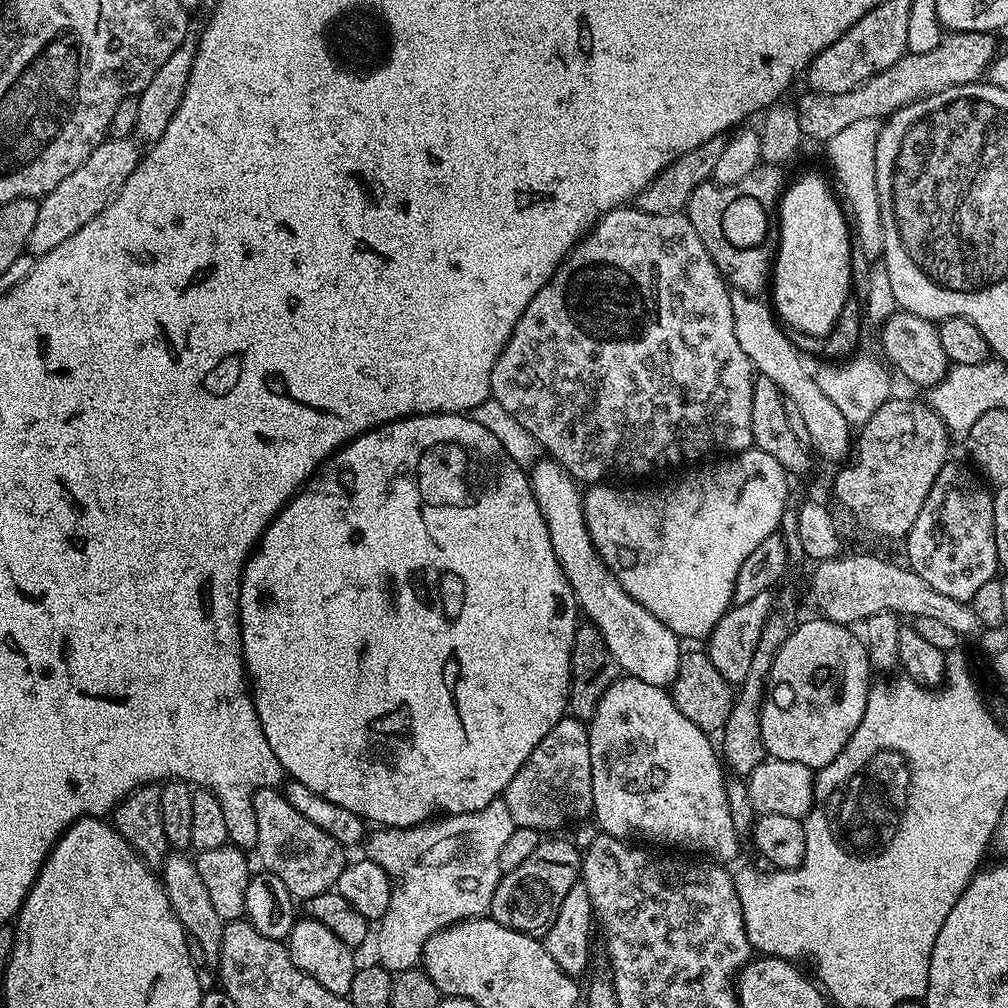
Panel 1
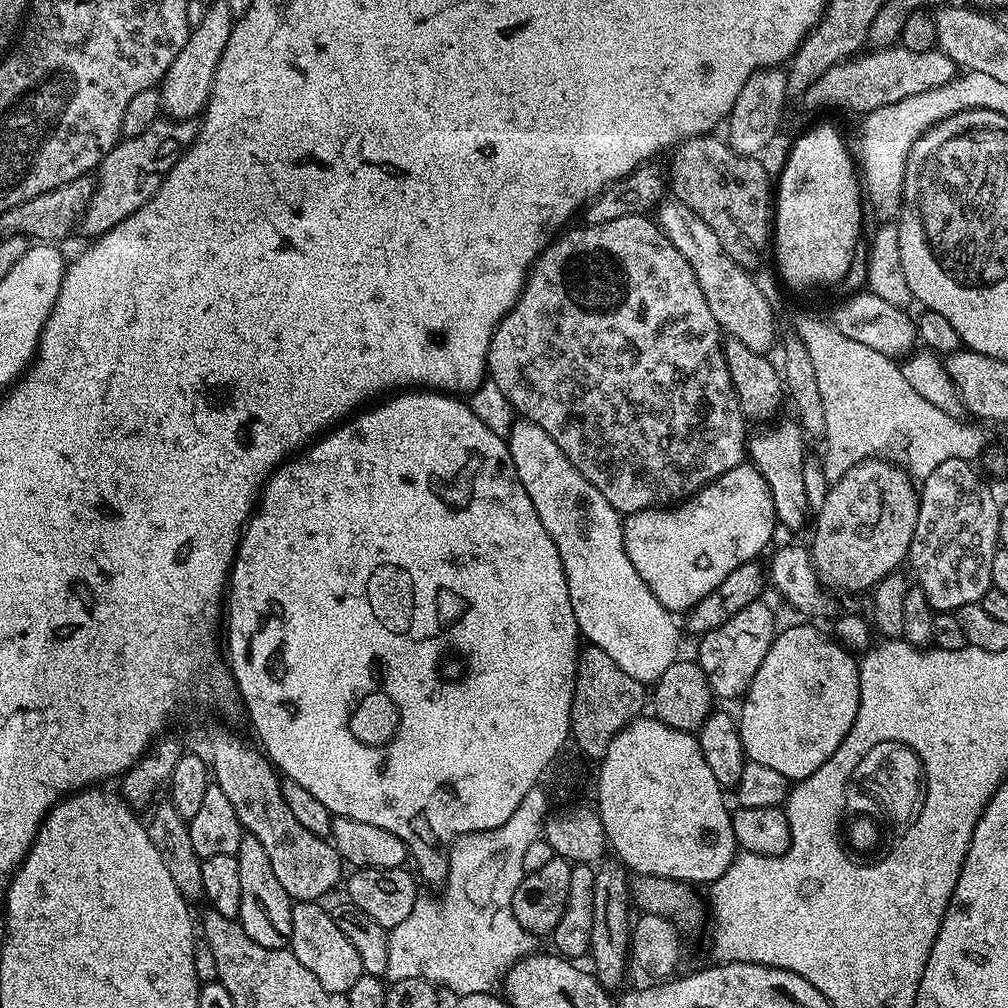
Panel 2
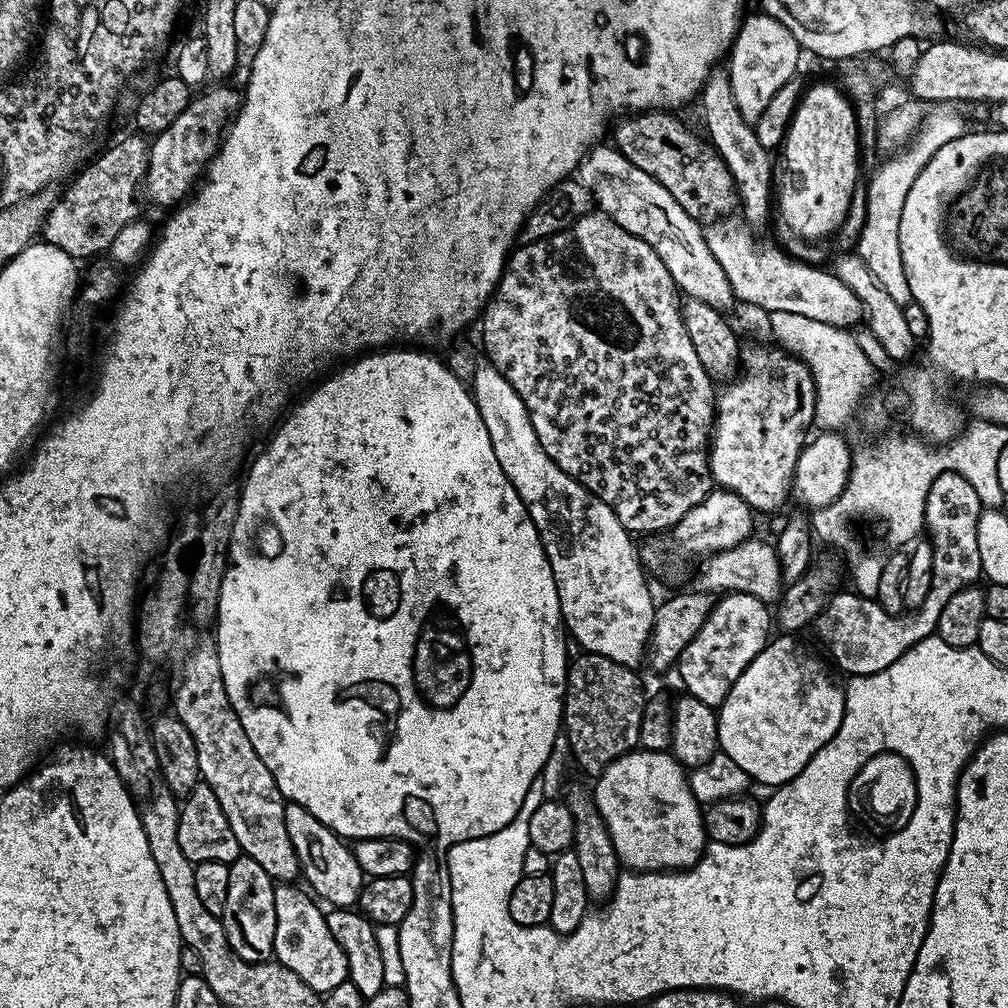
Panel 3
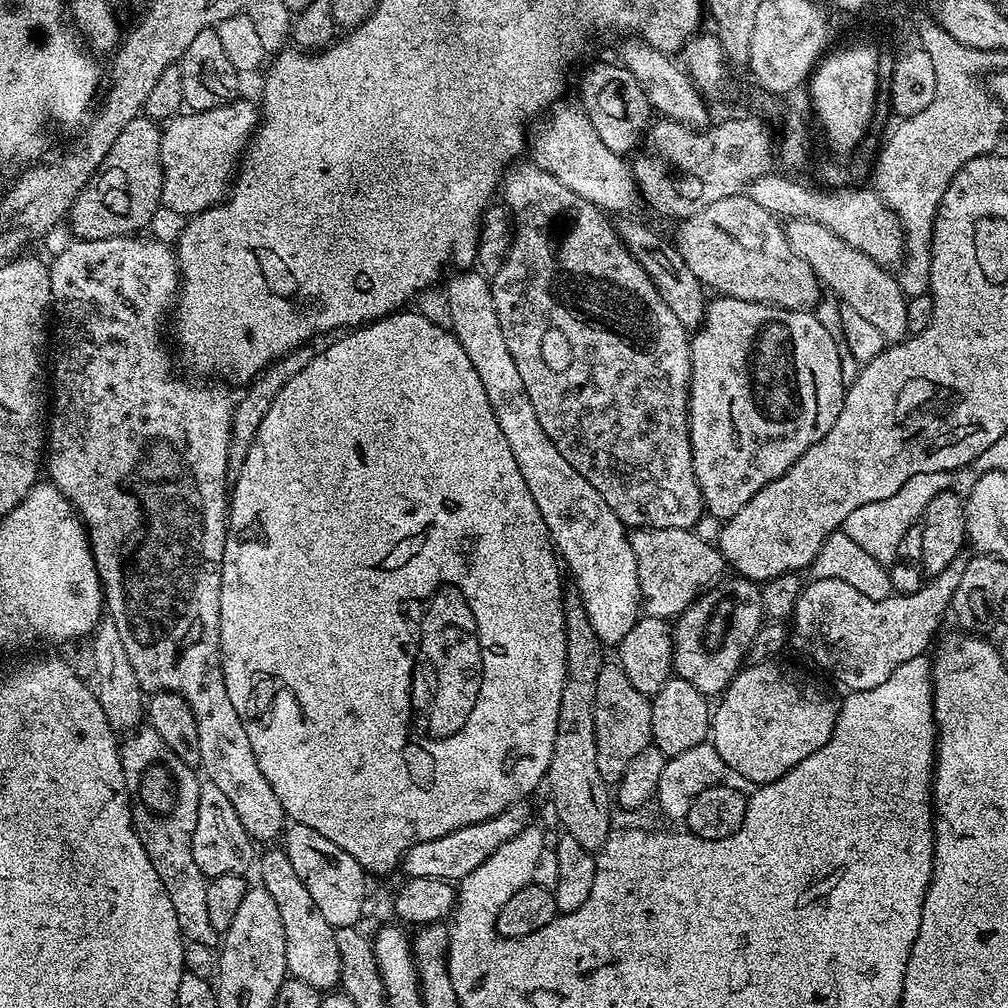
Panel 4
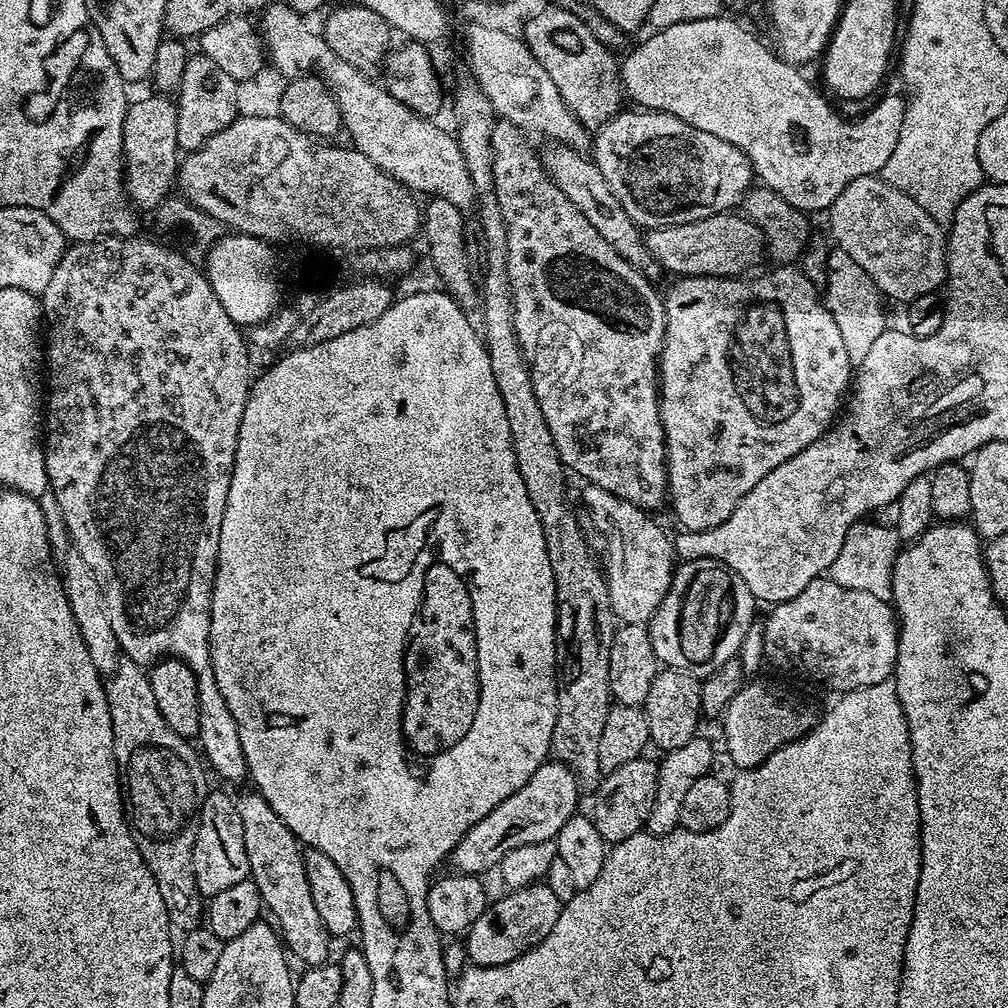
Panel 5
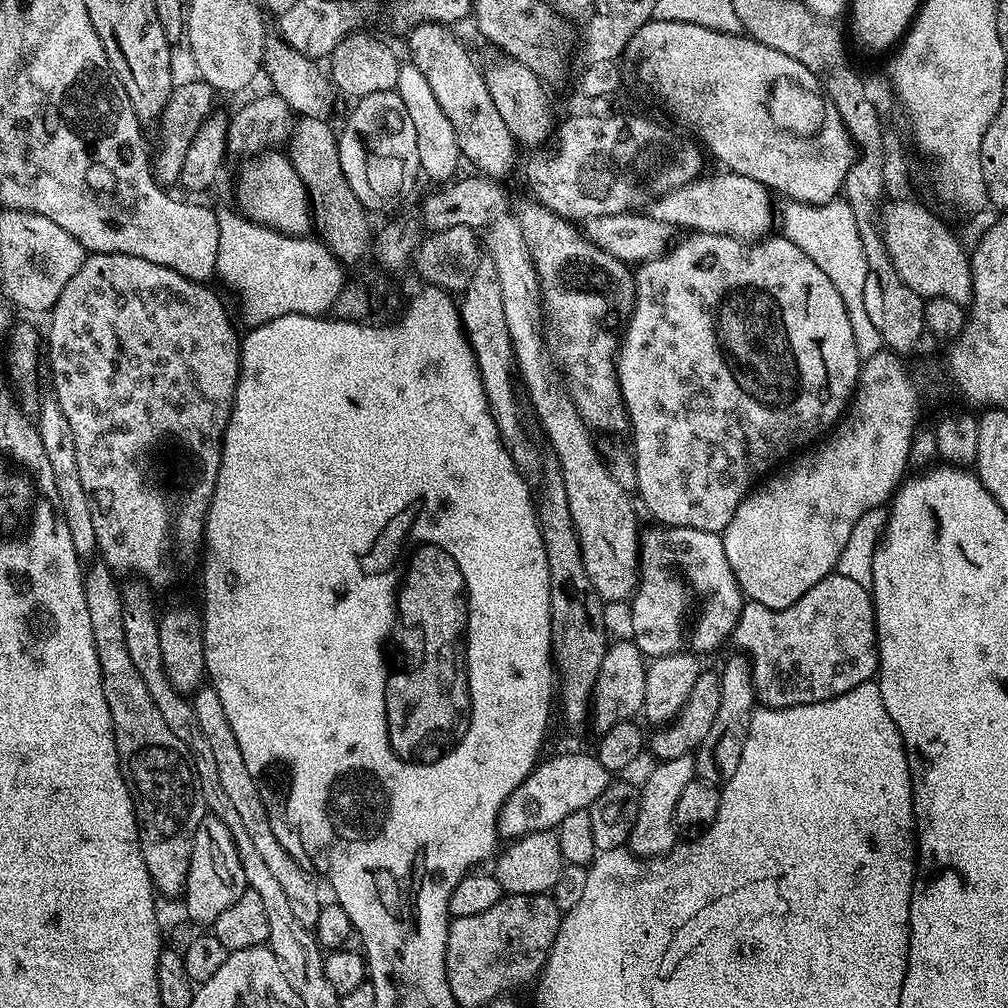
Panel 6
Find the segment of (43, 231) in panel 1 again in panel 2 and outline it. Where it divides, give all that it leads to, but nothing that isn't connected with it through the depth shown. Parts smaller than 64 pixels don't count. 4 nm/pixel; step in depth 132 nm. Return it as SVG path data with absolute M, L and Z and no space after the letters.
M161 118L142 130L142 134L121 139L119 144L112 147L110 154L106 154L95 173L92 197L80 214L78 232L87 238L95 238L134 214L134 210L138 210L156 193L180 155L196 140L197 131L196 120Z

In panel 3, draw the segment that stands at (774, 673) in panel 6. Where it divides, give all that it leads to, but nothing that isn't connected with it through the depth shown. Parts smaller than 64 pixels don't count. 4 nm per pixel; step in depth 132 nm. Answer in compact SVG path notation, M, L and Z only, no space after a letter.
M944 472L935 479L930 494L927 495L926 514L924 515L925 529L927 535L931 536L929 539L934 562L932 563L930 591L926 594L926 602L922 602L920 608L913 608L903 614L893 614L875 602L866 602L863 597L851 591L848 591L849 593L837 591L829 596L828 605L815 618L814 629L816 628L821 642L828 647L829 654L836 659L837 666L844 671L844 674L848 676L878 674L878 670L886 670L890 662L898 662L898 658L902 658L902 654L906 654L908 648L916 647L918 642L922 642L927 636L935 633L942 609L946 603L950 602L954 593L969 588L979 581L982 570L978 553L977 522L983 509L978 492L964 476L957 472Z

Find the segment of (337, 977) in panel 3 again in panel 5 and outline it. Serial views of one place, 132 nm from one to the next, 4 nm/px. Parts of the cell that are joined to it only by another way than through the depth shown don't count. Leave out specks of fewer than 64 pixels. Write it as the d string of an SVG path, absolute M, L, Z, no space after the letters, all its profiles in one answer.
M244 792L235 797L235 802L238 818L242 818L242 834L246 838L248 875L258 886L264 908L272 911L271 919L282 937L285 949L293 957L296 955L304 966L329 963L330 933L322 922L322 914L318 914L318 906L314 906L314 894L310 894L300 841L259 792Z

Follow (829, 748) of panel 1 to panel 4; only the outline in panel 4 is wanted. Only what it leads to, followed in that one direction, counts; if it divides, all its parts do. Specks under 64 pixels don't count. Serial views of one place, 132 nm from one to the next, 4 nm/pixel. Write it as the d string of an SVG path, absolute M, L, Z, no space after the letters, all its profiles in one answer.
M767 660L764 664L750 664L741 667L736 677L728 683L728 688L719 697L718 703L715 705L714 711L710 716L710 743L718 750L718 754L722 758L725 769L729 773L737 772L744 780L749 780L752 786L769 784L778 778L782 778L782 774L786 774L794 766L798 766L798 762L802 762L802 758L810 758L810 754L814 754L814 750L818 750L822 746L826 746L826 742L830 738L830 734L836 725L836 719L840 713L840 704L835 700L818 681L812 676L807 676L800 668L791 668L788 664L780 664L776 660Z

